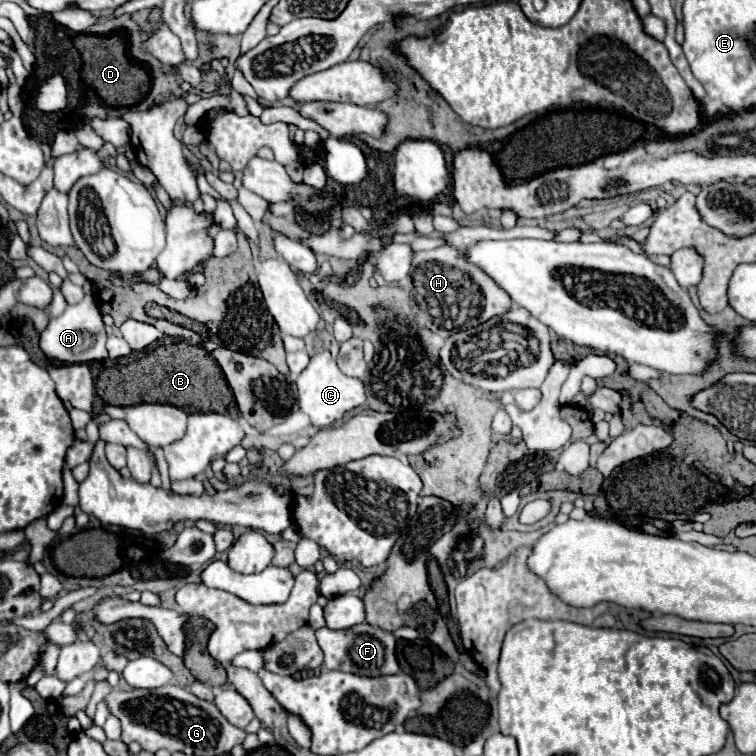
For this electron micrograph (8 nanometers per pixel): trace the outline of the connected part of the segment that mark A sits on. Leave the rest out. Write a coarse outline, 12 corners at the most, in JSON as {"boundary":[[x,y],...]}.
{"boundary":[[86,296],[50,318],[38,344],[48,362],[104,360],[106,330]]}

